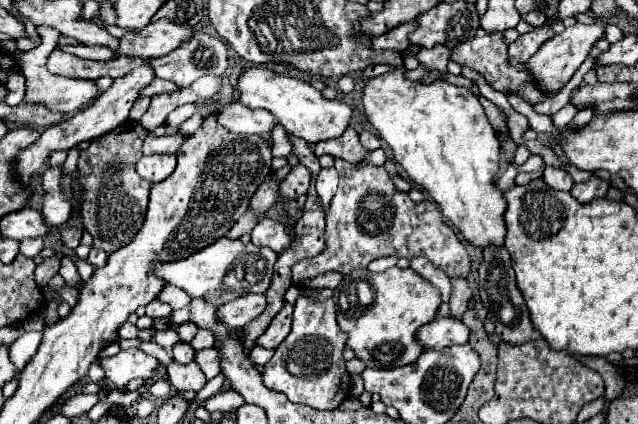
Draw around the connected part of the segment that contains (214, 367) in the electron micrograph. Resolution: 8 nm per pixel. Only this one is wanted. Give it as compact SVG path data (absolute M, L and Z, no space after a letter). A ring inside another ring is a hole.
M214 348L196 352L196 364L198 364L200 370L204 372L206 380L210 380L210 378L214 378L216 374L220 374L220 360L218 360L218 352L216 352Z

